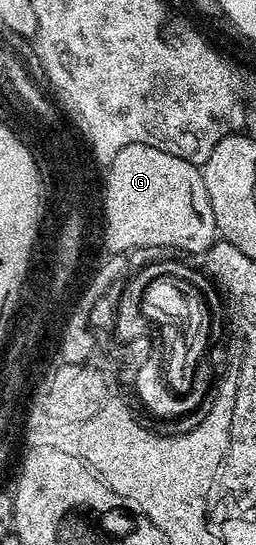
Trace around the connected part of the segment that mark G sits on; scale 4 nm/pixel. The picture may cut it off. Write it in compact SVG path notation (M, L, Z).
M155 145L124 147L112 159L111 165L106 207L109 213L108 236L114 249L122 249L127 254L136 248L162 247L167 251L183 249L186 253L202 255L214 244L219 232L199 166L168 151L160 151Z

